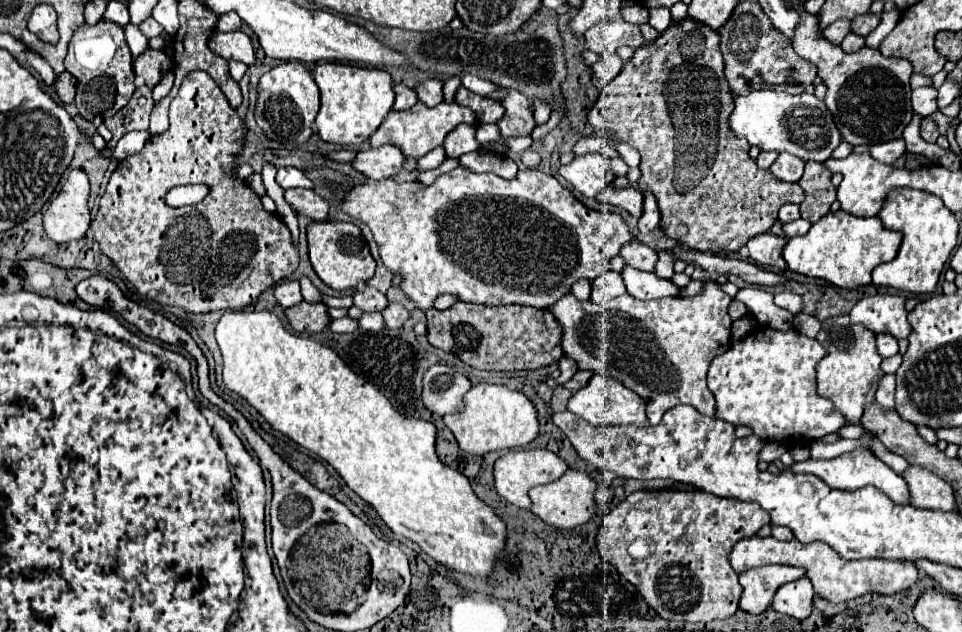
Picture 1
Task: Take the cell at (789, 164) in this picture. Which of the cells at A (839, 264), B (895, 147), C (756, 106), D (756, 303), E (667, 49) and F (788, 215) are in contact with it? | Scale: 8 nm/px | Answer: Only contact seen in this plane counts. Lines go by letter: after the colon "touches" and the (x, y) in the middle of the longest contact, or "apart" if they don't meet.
A: apart
B: apart
C: touches (793, 155)
D: apart
E: touches (780, 179)
F: apart

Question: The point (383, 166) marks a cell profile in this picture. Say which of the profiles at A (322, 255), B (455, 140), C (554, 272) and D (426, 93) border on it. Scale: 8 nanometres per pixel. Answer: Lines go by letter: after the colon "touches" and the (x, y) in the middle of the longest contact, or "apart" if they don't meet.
A: apart
B: apart
C: touches (379, 179)
D: apart

